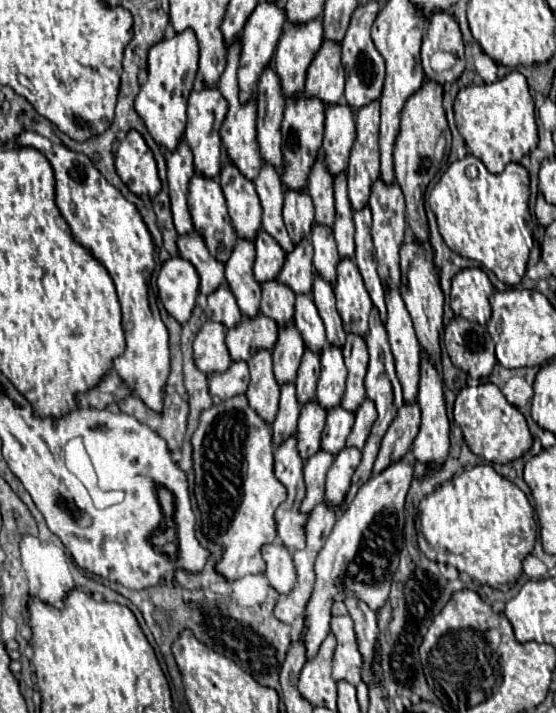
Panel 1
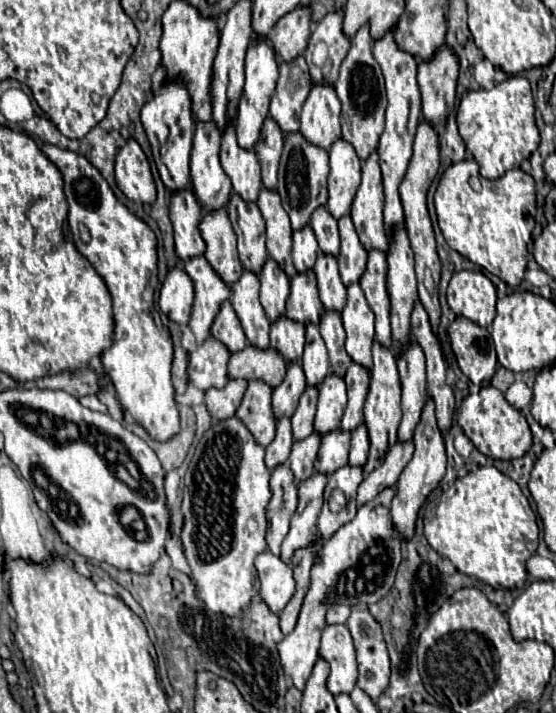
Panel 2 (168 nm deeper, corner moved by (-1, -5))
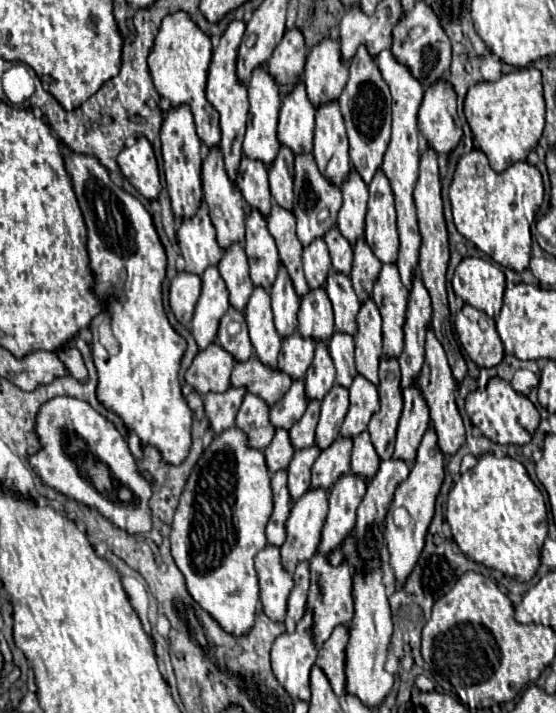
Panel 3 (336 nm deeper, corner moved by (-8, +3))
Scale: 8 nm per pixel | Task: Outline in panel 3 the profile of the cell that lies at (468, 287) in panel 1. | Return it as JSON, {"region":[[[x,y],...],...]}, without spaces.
{"region":[[[464,258],[454,272],[452,288],[466,304],[494,318],[502,308],[504,274],[484,258]]]}

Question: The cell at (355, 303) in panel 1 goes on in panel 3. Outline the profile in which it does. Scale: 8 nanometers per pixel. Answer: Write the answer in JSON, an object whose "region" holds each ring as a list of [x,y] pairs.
{"region":[[[372,298],[360,304],[356,316],[358,330],[354,334],[356,342],[356,368],[358,374],[370,382],[378,382],[378,362],[382,356],[382,330],[380,330],[380,312]]]}

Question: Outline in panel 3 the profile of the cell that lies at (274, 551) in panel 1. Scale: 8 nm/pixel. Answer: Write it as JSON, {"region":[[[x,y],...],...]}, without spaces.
{"region":[[[268,544],[256,554],[256,572],[260,580],[260,602],[272,620],[284,620],[286,600],[294,588],[290,572],[280,562],[280,548]]]}

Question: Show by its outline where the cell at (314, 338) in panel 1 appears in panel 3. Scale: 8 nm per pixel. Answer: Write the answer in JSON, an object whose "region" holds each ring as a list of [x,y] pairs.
{"region":[[[318,340],[316,342],[316,352],[314,352],[314,360],[306,372],[306,396],[312,398],[324,398],[326,392],[334,386],[334,378],[336,378],[336,368],[334,368],[334,360],[330,356],[330,350],[326,346],[326,342]]]}

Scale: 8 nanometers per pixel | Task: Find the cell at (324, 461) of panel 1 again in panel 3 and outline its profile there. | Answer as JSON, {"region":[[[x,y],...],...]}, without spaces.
{"region":[[[310,488],[300,496],[286,522],[286,542],[280,546],[282,564],[288,572],[302,560],[312,560],[322,540],[322,526],[328,514],[328,494],[324,488]]]}

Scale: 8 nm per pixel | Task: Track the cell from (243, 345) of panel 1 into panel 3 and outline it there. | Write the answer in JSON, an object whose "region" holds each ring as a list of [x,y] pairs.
{"region":[[[256,356],[246,362],[236,362],[232,370],[232,386],[246,386],[248,392],[260,394],[272,406],[278,402],[292,384],[292,378],[278,368],[262,364]]]}

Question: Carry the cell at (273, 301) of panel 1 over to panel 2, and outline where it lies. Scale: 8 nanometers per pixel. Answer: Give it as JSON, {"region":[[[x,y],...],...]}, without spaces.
{"region":[[[279,318],[271,324],[271,346],[287,362],[299,362],[305,346],[305,326],[289,318]]]}

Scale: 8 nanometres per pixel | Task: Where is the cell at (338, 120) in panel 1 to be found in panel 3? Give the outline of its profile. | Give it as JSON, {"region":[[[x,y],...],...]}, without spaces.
{"region":[[[352,168],[342,182],[342,196],[344,204],[338,212],[338,228],[354,244],[364,234],[364,216],[366,216],[366,200],[368,200],[368,186],[362,176]]]}

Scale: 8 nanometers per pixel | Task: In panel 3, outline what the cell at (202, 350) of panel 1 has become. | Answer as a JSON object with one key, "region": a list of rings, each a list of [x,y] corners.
{"region":[[[212,342],[206,350],[200,350],[196,354],[194,362],[186,370],[186,382],[192,384],[196,388],[196,392],[200,392],[200,394],[206,394],[206,392],[224,392],[224,390],[230,388],[230,372],[232,372],[234,364],[236,364],[234,356],[230,352],[226,352],[218,342]]]}

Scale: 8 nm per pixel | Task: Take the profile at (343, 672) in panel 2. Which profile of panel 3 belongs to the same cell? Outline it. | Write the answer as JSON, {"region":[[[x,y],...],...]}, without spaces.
{"region":[[[336,626],[332,636],[320,646],[316,664],[324,670],[336,696],[346,692],[346,646],[350,632],[346,626]]]}

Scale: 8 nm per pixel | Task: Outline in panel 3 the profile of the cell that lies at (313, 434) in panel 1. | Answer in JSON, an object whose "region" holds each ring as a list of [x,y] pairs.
{"region":[[[318,444],[294,452],[294,458],[288,466],[288,490],[292,500],[300,498],[300,494],[304,494],[304,490],[310,488],[310,472],[318,454],[320,454]]]}

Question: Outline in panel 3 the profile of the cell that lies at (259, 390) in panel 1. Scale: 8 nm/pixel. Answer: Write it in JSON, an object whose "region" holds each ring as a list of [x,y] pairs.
{"region":[[[248,392],[236,416],[236,426],[248,434],[250,446],[260,450],[264,450],[276,434],[276,428],[272,426],[268,412],[270,406],[260,396]]]}

